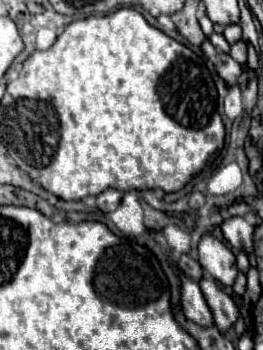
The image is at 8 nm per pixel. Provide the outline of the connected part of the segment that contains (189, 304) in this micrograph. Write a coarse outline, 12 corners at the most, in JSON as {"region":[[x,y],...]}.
{"region":[[180,276],[180,304],[186,318],[214,324],[200,286]]}

